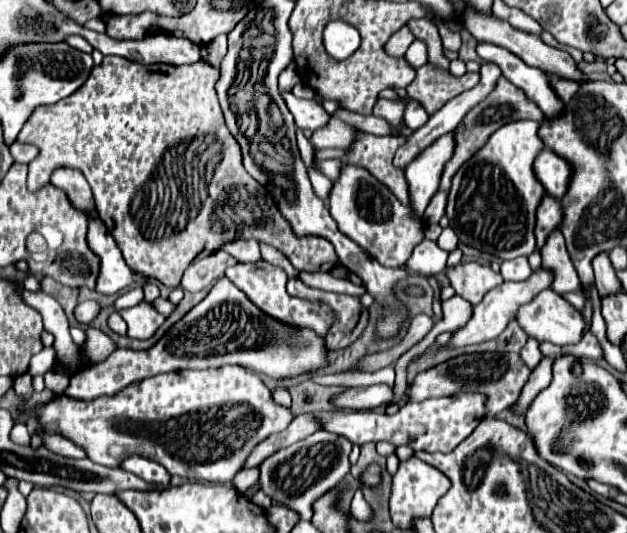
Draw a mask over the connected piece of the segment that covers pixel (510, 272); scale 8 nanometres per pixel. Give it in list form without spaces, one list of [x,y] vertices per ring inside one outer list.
[[[518,256],[514,260],[504,260],[502,268],[500,268],[500,274],[502,274],[502,278],[506,282],[520,282],[520,280],[530,278],[532,270],[528,266],[528,258],[526,256]]]

